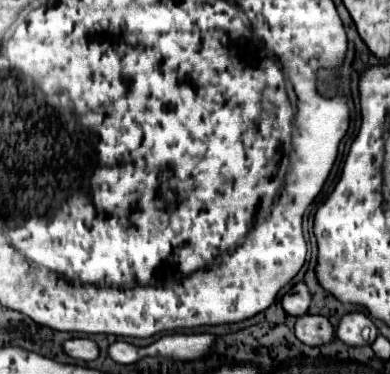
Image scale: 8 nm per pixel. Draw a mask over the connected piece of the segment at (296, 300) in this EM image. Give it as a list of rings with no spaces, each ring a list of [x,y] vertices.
[[[304,281],[296,283],[284,297],[282,297],[282,307],[286,313],[294,315],[294,317],[300,317],[300,315],[306,315],[308,309],[310,309],[310,303],[312,303],[312,297],[310,297],[310,291],[306,287]]]

